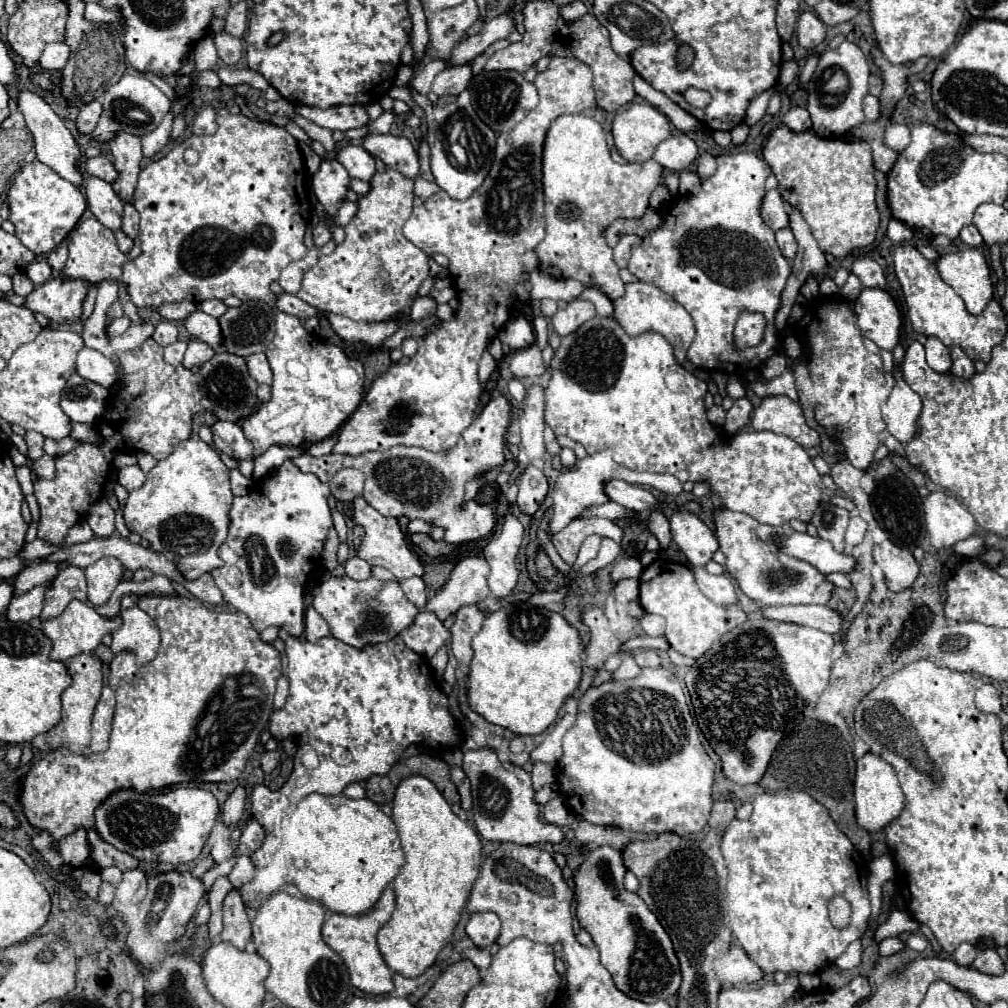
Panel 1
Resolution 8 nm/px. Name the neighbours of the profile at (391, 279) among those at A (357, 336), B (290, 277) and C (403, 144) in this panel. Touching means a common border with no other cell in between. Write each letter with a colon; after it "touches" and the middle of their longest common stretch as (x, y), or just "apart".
A: touches (361, 322)
B: touches (308, 270)
C: touches (400, 172)

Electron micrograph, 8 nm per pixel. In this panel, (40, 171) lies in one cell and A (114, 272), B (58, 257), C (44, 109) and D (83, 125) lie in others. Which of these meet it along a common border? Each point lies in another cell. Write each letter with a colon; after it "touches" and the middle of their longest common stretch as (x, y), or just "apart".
A: touches (73, 227)
B: touches (54, 248)
C: touches (59, 174)
D: apart

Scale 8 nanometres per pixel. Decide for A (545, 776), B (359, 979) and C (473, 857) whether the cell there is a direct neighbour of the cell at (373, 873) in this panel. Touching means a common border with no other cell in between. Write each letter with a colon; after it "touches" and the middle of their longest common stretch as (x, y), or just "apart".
A: apart
B: touches (366, 910)
C: touches (401, 848)

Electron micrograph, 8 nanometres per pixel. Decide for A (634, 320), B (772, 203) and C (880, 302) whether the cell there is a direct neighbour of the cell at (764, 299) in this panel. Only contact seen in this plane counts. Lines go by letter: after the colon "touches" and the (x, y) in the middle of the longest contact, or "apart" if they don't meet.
A: touches (679, 304)
B: touches (761, 217)
C: apart

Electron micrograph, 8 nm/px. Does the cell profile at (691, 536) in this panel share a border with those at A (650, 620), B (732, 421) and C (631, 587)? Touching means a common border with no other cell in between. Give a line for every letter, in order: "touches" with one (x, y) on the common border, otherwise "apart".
A: apart
B: apart
C: apart

